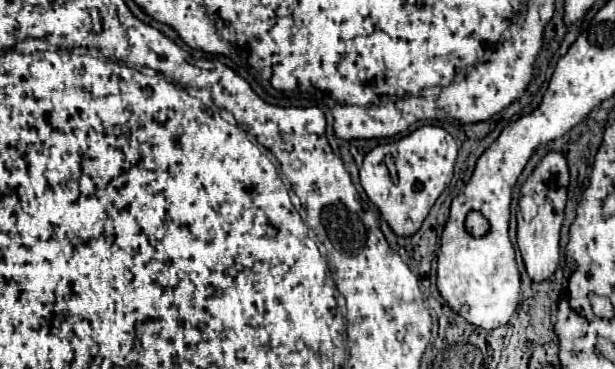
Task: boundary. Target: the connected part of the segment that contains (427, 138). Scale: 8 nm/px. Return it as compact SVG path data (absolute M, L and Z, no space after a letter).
M424 125L402 139L378 145L370 153L366 153L360 169L362 187L396 235L410 237L420 229L432 205L452 181L456 153L458 147L452 135L442 127L432 125Z

